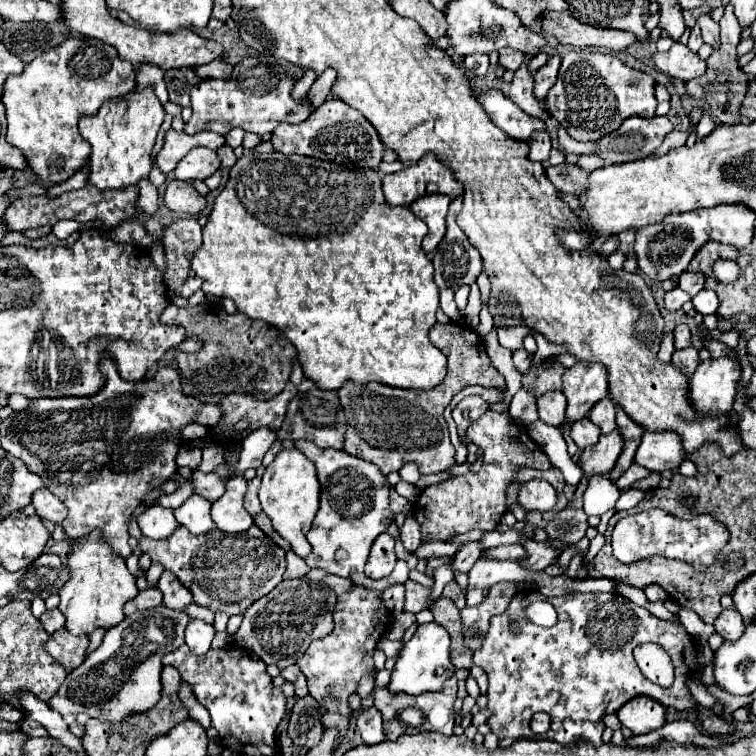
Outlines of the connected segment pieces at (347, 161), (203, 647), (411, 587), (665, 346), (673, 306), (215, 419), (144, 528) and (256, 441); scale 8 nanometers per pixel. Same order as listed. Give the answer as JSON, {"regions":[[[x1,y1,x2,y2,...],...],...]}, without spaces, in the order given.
{"regions":[[[327,99,301,125,279,125,273,131,271,143,275,151,285,153,285,155,297,153,305,157,333,161,337,165,371,167,371,169,379,167,383,149,385,149,377,137,377,131,373,131,373,125,369,125,369,121,365,121,365,117,357,113,357,109,337,99]],[[193,619,193,621,189,621,189,625,185,629,185,643,189,645,189,649,193,649,193,653,201,655,201,653,209,651,213,635,215,635,215,629,211,623]],[[407,581,405,583,405,589,407,589,407,595,405,595,405,611,409,613,419,613,423,609,431,609,435,599,431,597,431,589,429,587,423,587,415,581]],[[665,333,663,341,661,341,661,347,659,347,659,361,669,363,673,351,675,351,675,347,673,347,673,333]],[[673,289,673,291,669,291,667,295,665,295,665,307,669,309,669,311,677,311,677,309,681,309,683,307,683,303,687,303,687,301,691,301,693,297,689,295,689,293,685,293,683,289]],[[203,401,203,409,195,417,195,421,203,427,211,427,219,423,221,415,223,415,223,409,217,405,217,401]],[[149,507,139,515,139,529,149,539,165,539,177,527,177,519,173,517,173,509,165,507]],[[259,427,255,431,251,431,245,439,243,439,243,451,239,457,239,463,235,467,235,475,243,473,245,469,257,469,261,467,263,455,269,451,269,447,277,441,277,431,271,427]]]}

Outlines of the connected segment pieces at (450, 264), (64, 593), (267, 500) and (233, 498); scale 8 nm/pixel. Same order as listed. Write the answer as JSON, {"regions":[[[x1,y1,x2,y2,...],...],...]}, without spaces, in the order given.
{"regions":[[[461,197,451,201,447,213,447,235,437,245,433,255,435,283,441,289,449,287,453,291,457,291,463,285,473,285,483,269,477,249,469,243,465,235,461,235,461,229,455,223,459,211,461,211]],[[99,533,77,539,69,555,71,579,59,589,59,611,65,615,65,629,73,635,91,635,95,629,111,629,125,619,123,605,137,597,135,575,129,573,125,561,101,541]],[[283,449,261,477,259,499,265,515,273,523,273,529,291,543,291,549,299,557,305,559,311,553,311,545,305,539,305,533,309,531,311,521,319,509,319,481,315,465,299,449]],[[243,475,229,479,225,493,213,503,211,515,217,529,225,533,241,533,253,525,244,507,244,497,247,491,247,481]]]}

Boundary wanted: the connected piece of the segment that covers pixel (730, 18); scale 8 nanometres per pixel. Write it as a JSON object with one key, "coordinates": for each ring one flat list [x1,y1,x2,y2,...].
{"coordinates":[[725,5,725,15,719,21,719,25,721,25,721,49,707,59,707,71,701,77,685,83,685,87,687,87,687,93,691,97,695,97,703,105,703,109,709,115,713,115,713,119,717,123,733,125,733,123,739,123,737,107,741,105,741,101,747,93,747,87,749,87,749,77,737,65,735,49,737,49,737,43,741,41,741,25,737,25,733,5]]}

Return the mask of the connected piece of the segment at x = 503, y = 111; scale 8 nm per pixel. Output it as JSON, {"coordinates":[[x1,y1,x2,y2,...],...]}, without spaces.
{"coordinates":[[491,89,487,93,479,93,479,101,485,107,493,125,497,125,503,133,509,133,511,139,527,141,533,131,545,131,545,121,523,113,509,97,505,97,499,89]]}

